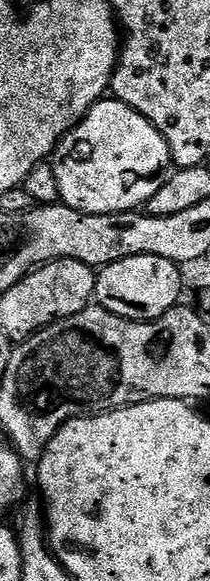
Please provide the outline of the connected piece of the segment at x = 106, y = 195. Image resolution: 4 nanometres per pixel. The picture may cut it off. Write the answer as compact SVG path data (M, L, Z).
M106 96L65 134L52 155L52 165L61 205L71 206L82 214L125 214L145 207L146 202L160 192L172 163L168 144L157 128L140 116L140 112L128 108L128 104Z

